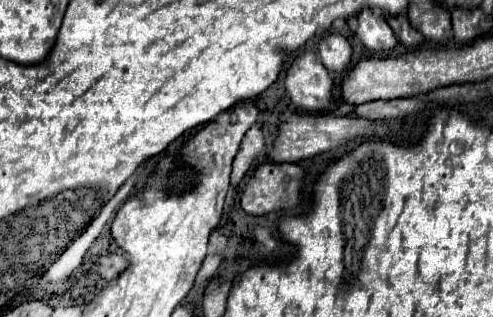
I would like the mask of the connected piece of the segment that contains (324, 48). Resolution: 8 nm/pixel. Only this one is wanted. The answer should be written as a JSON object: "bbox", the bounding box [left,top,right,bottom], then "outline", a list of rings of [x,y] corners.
{"bbox":[318,34,352,74],"outline":[[[340,34],[326,36],[318,46],[318,54],[322,58],[322,64],[334,74],[342,74],[352,60],[352,48]]]}

